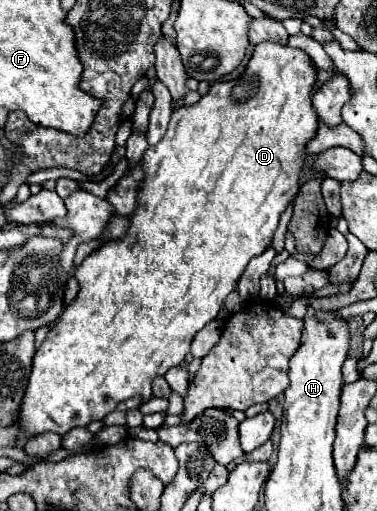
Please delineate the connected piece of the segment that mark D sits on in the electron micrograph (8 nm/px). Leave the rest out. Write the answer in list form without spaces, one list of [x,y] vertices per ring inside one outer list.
[[[262,42],[256,46],[244,74],[236,80],[230,80],[226,84],[214,82],[210,86],[210,92],[200,98],[200,102],[192,106],[180,106],[172,112],[168,132],[164,138],[146,150],[142,156],[144,162],[144,172],[146,180],[140,186],[138,192],[138,208],[130,216],[130,228],[124,238],[120,240],[110,240],[106,242],[100,250],[92,252],[82,266],[74,272],[74,278],[78,280],[80,292],[72,300],[70,306],[64,308],[64,312],[58,316],[58,320],[52,324],[46,340],[34,354],[32,362],[32,374],[28,380],[28,388],[22,400],[22,410],[18,412],[18,428],[26,432],[30,438],[44,434],[44,432],[56,432],[64,436],[76,426],[88,426],[90,422],[102,420],[106,414],[116,410],[116,406],[128,398],[134,398],[136,394],[142,396],[146,402],[152,398],[150,384],[156,376],[164,376],[172,366],[180,366],[184,362],[186,354],[190,352],[190,342],[196,336],[198,330],[202,330],[208,322],[212,322],[224,304],[224,298],[236,288],[238,278],[242,276],[244,268],[254,256],[260,256],[270,244],[274,230],[278,228],[278,218],[286,210],[286,206],[296,198],[298,194],[298,176],[300,170],[304,168],[304,146],[310,138],[314,138],[318,130],[318,116],[312,108],[312,98],[310,90],[316,80],[316,70],[310,64],[310,58],[304,50],[290,48],[290,46],[280,46],[274,42]]]

